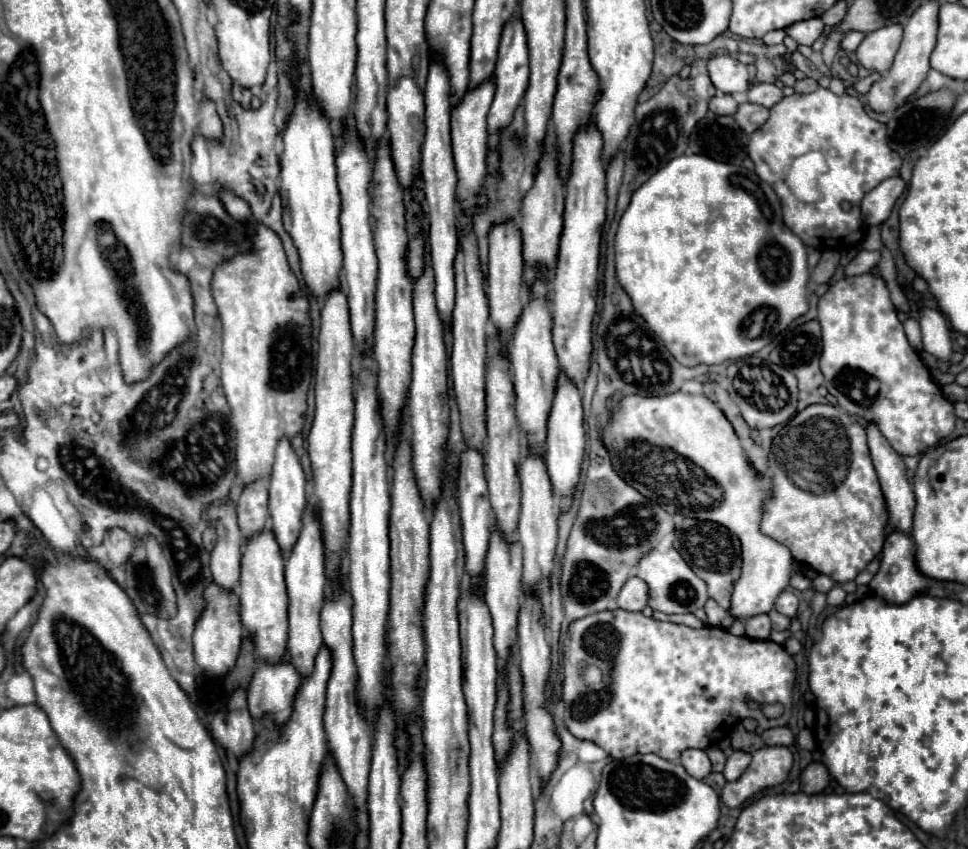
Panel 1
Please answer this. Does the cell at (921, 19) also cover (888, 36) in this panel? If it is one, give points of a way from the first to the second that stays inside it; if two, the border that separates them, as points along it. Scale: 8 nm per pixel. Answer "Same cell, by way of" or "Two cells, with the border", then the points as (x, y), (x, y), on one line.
Two cells, with the border (881, 74), (887, 72), (891, 68), (891, 65), (895, 60), (895, 55), (899, 50), (904, 35), (903, 25)

